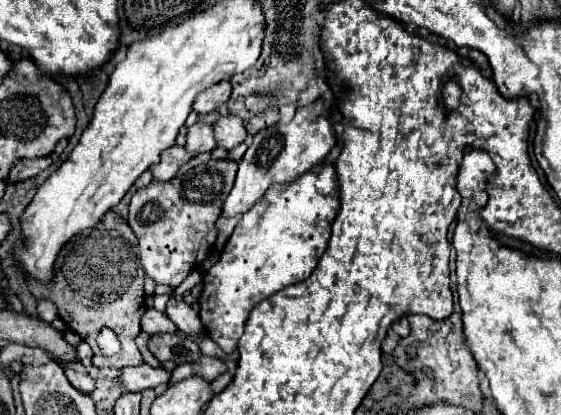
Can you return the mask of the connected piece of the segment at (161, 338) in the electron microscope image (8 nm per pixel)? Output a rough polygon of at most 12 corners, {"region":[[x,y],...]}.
{"region":[[156,333],[148,347],[160,363],[196,361],[196,341]]}

